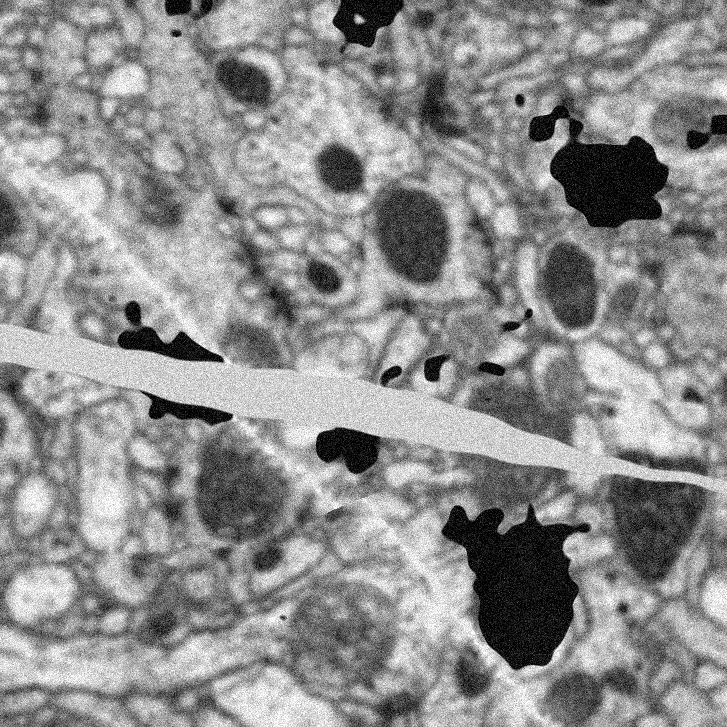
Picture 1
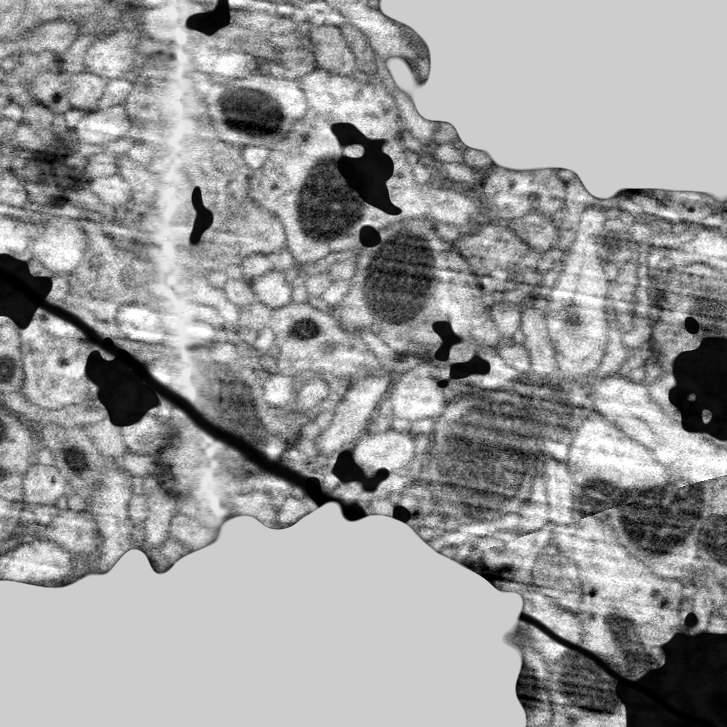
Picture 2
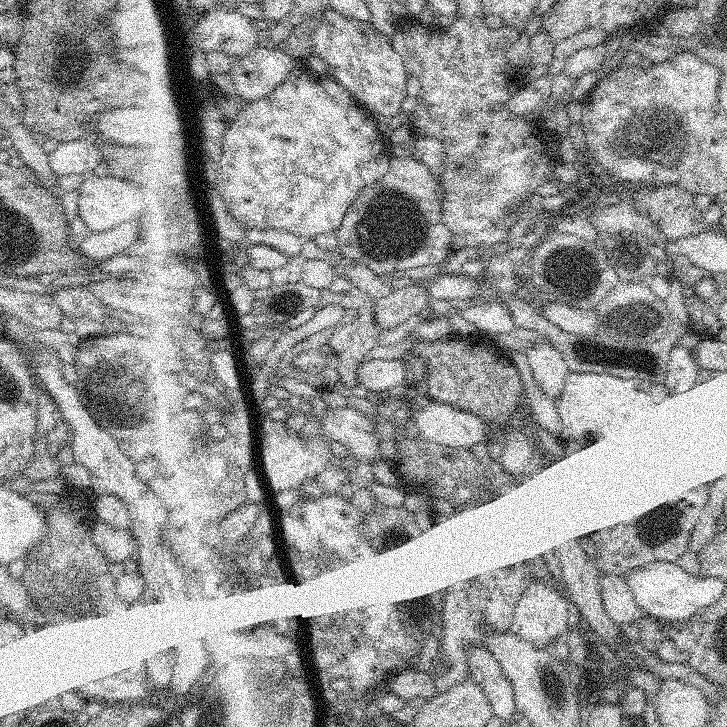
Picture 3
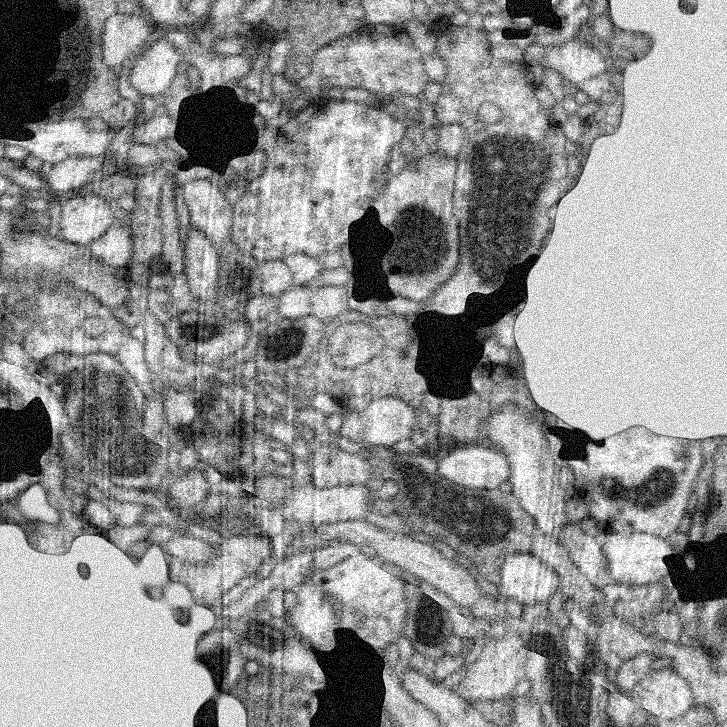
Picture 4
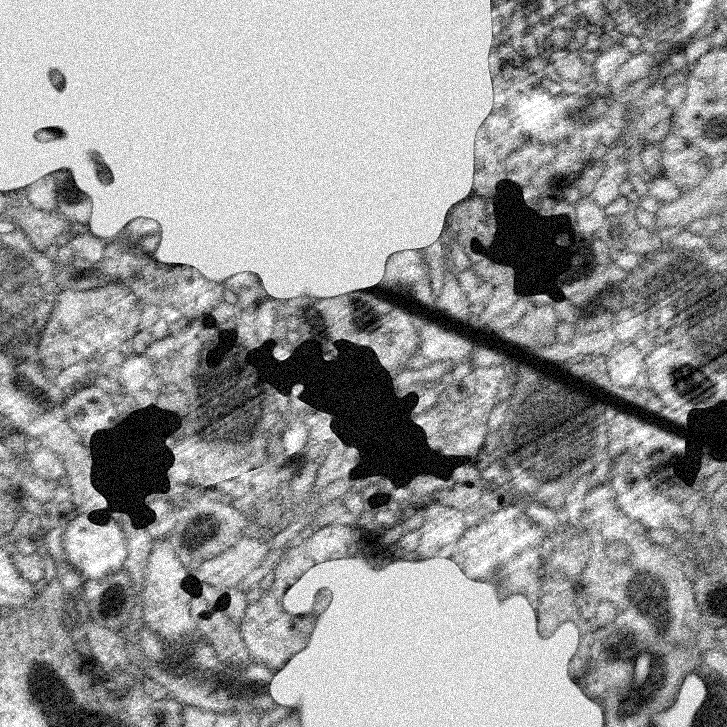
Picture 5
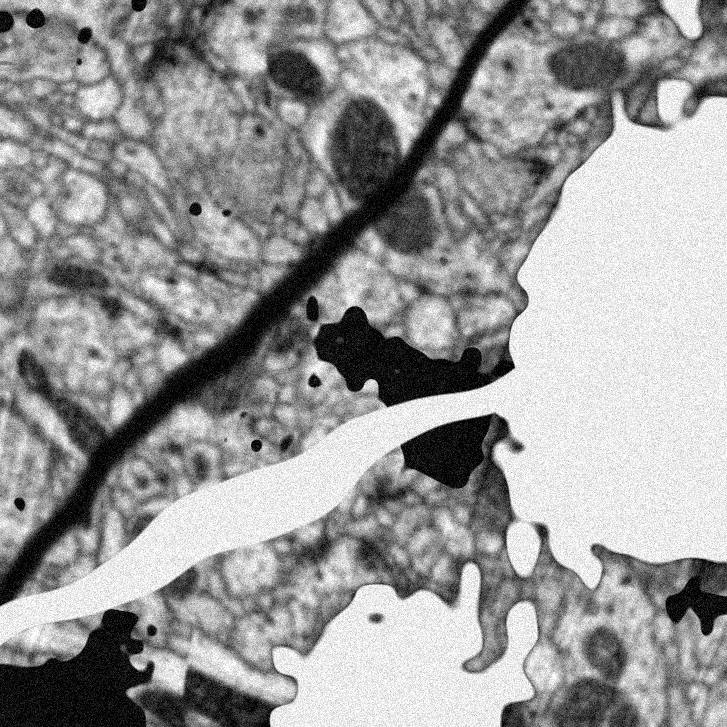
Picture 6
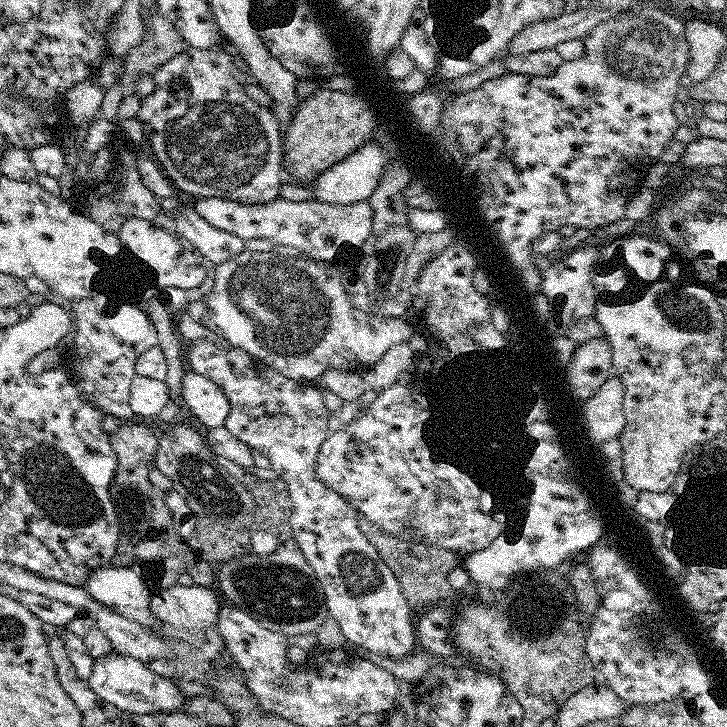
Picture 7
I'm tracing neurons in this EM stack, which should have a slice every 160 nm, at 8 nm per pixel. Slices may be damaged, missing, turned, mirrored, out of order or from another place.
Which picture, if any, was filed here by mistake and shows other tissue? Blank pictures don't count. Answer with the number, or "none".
7

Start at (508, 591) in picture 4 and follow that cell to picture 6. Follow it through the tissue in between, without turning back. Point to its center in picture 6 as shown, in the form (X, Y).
(533, 668)

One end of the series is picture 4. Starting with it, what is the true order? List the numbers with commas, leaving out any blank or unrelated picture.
4, 3, 1, 2, 6, 5

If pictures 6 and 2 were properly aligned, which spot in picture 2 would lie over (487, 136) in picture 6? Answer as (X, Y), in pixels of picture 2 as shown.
(493, 189)

